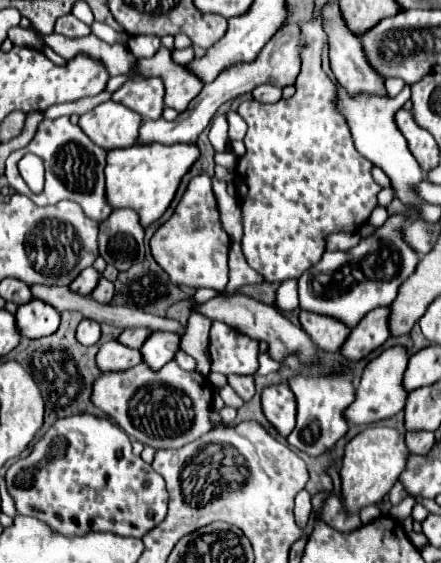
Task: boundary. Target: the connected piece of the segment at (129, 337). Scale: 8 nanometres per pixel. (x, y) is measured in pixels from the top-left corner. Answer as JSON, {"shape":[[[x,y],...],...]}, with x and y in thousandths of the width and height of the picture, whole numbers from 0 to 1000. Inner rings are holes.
{"shape":[[[288,583],[270,597],[270,607],[283,615],[297,615],[297,618],[315,618],[333,604],[333,597],[342,597],[338,583]]]}

